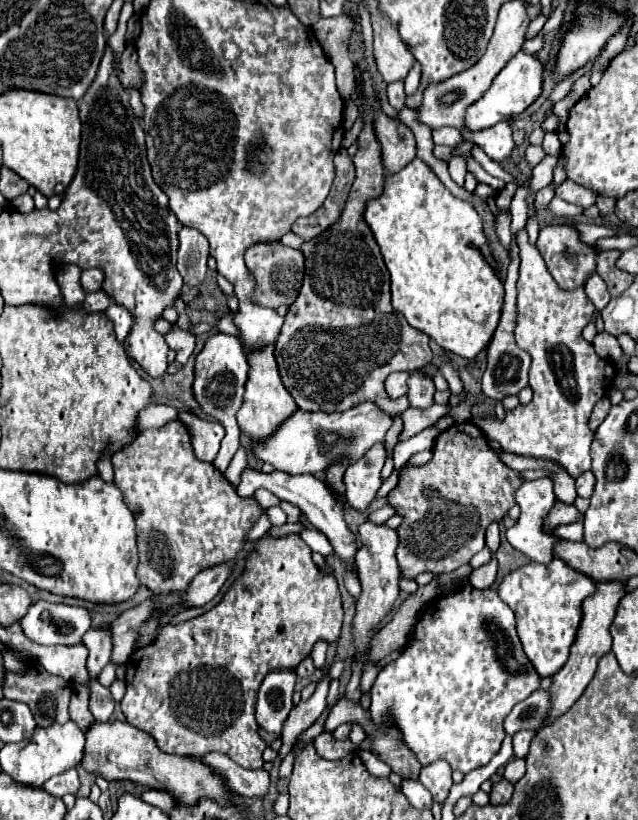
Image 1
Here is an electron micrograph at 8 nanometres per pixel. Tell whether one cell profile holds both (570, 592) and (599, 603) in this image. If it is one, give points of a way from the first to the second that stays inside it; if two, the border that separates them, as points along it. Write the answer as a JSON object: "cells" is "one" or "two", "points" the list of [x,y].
{"cells":"two","points":[[570,651],[571,647],[575,644],[579,627],[583,622],[584,602],[587,600],[587,597],[591,597],[591,595],[597,592],[597,582]]}

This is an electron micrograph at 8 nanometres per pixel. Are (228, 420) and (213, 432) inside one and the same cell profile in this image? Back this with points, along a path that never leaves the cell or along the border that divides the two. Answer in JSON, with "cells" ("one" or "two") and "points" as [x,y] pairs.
{"cells":"two","points":[[205,416],[207,417],[207,419],[217,420],[221,425],[223,425],[226,431],[225,436],[221,441],[219,452],[216,454],[213,464]]}

